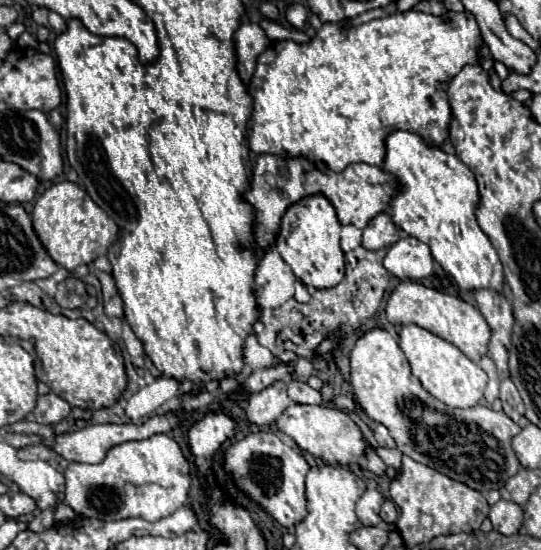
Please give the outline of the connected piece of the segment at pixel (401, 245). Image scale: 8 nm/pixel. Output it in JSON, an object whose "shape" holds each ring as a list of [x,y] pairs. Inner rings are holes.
{"shape":[[[402,236],[386,250],[384,268],[400,280],[422,280],[434,270],[430,248],[412,236]]]}

